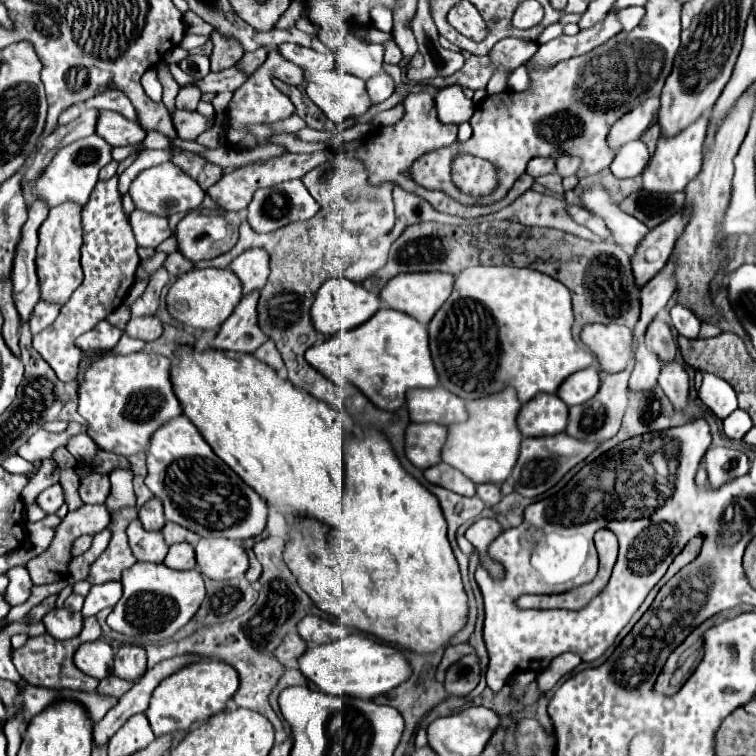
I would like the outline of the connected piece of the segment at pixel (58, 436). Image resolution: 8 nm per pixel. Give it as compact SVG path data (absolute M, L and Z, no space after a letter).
M70 423L68 429L62 433L48 433L44 429L40 429L18 449L18 455L24 457L26 461L52 457L54 449L60 445L66 445L68 439L74 437L76 433L82 433L82 425L78 425L78 423Z

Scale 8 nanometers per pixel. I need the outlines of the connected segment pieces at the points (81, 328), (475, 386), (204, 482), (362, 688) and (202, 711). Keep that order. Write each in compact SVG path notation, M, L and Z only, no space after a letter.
M118 173L108 181L98 181L88 205L82 207L82 235L84 243L80 251L80 263L84 269L84 281L72 293L70 301L60 309L56 321L38 335L34 335L32 341L34 349L42 355L42 359L46 359L46 363L54 369L56 377L64 383L76 379L78 373L82 349L76 345L76 339L86 331L94 329L102 319L110 315L110 311L116 311L124 303L130 287L134 285L134 273L140 265L140 255L136 253L138 245L118 191Z
M468 267L456 277L452 295L428 325L430 351L440 385L466 401L500 393L508 385L518 391L520 403L528 403L538 393L556 393L572 373L594 363L594 357L572 339L572 323L570 291L550 275L518 267Z
M184 415L170 419L160 427L148 447L148 475L146 475L146 487L162 501L166 519L172 523L178 523L190 531L196 531L200 537L228 537L228 539L248 539L254 535L260 535L266 527L266 513L268 505L250 485L246 485L204 441L200 431L192 425L192 421Z
M354 633L326 645L308 647L298 659L298 669L324 693L352 695L360 699L374 699L388 693L412 675L412 665L400 647L376 643L362 633Z
M218 659L198 661L188 667L182 667L174 675L166 677L152 693L150 707L146 709L146 717L150 721L154 735L162 737L178 729L188 731L192 725L208 721L212 715L220 713L226 707L226 701L236 693L238 685L240 683L238 683L236 669Z

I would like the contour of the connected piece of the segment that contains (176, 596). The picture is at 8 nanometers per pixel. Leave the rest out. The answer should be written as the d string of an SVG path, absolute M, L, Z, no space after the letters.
M134 563L122 573L124 595L108 615L108 627L136 637L142 643L160 643L170 639L180 627L184 627L200 609L206 587L200 571L176 571L164 563Z

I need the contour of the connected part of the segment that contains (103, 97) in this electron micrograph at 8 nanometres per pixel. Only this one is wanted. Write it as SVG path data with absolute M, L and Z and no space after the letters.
M106 89L104 93L100 93L92 99L86 99L84 107L86 109L110 109L110 111L124 115L126 119L132 119L132 121L136 119L136 111L134 111L130 99L118 89Z

